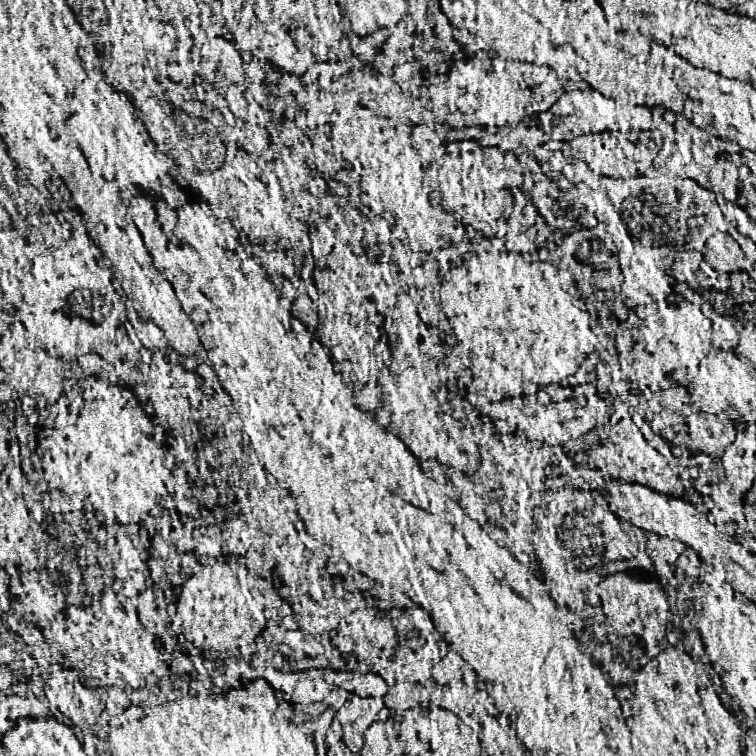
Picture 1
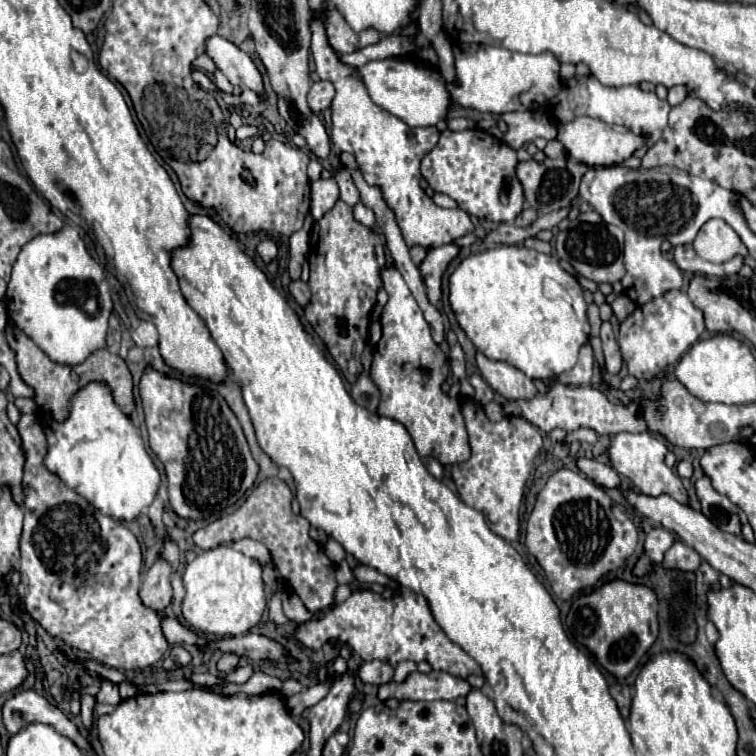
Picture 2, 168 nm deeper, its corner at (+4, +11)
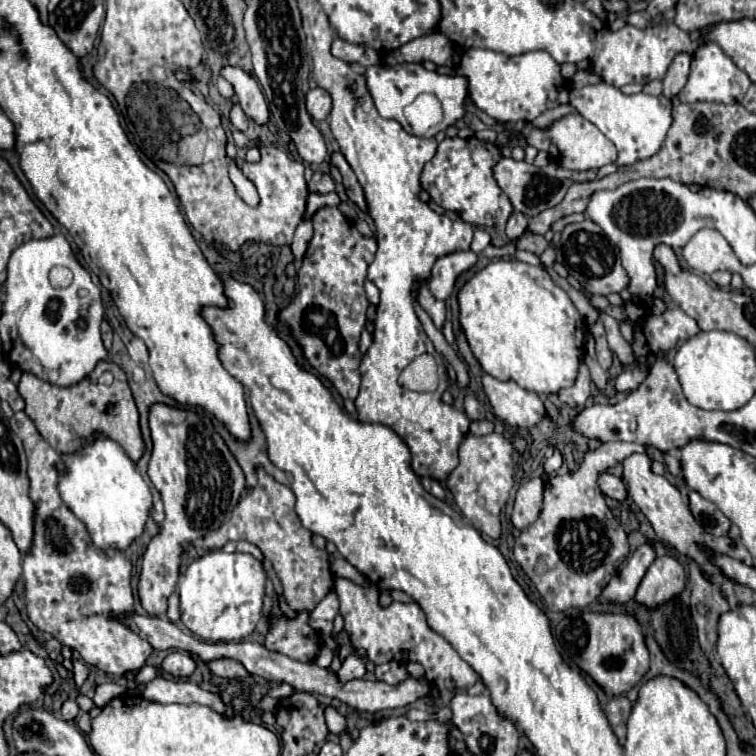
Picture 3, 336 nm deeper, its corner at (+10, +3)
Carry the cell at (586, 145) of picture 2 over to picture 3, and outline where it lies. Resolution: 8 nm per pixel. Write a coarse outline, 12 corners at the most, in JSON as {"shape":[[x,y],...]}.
{"shape":[[583,116],[549,130],[525,124],[527,144],[565,170],[597,170],[617,160],[615,144]]}

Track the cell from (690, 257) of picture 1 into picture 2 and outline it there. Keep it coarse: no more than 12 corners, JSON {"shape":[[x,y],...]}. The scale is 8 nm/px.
{"shape":[[691,244],[675,246],[675,262],[683,272],[705,276],[737,274],[743,258],[725,264],[701,260]]}

